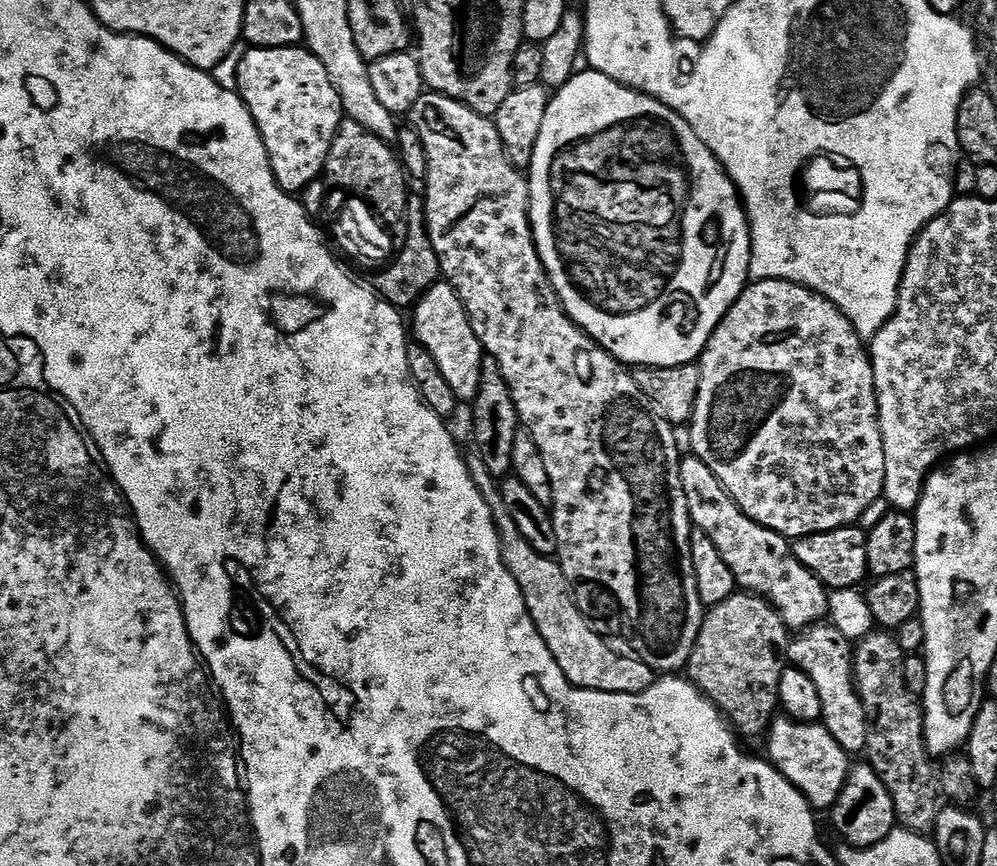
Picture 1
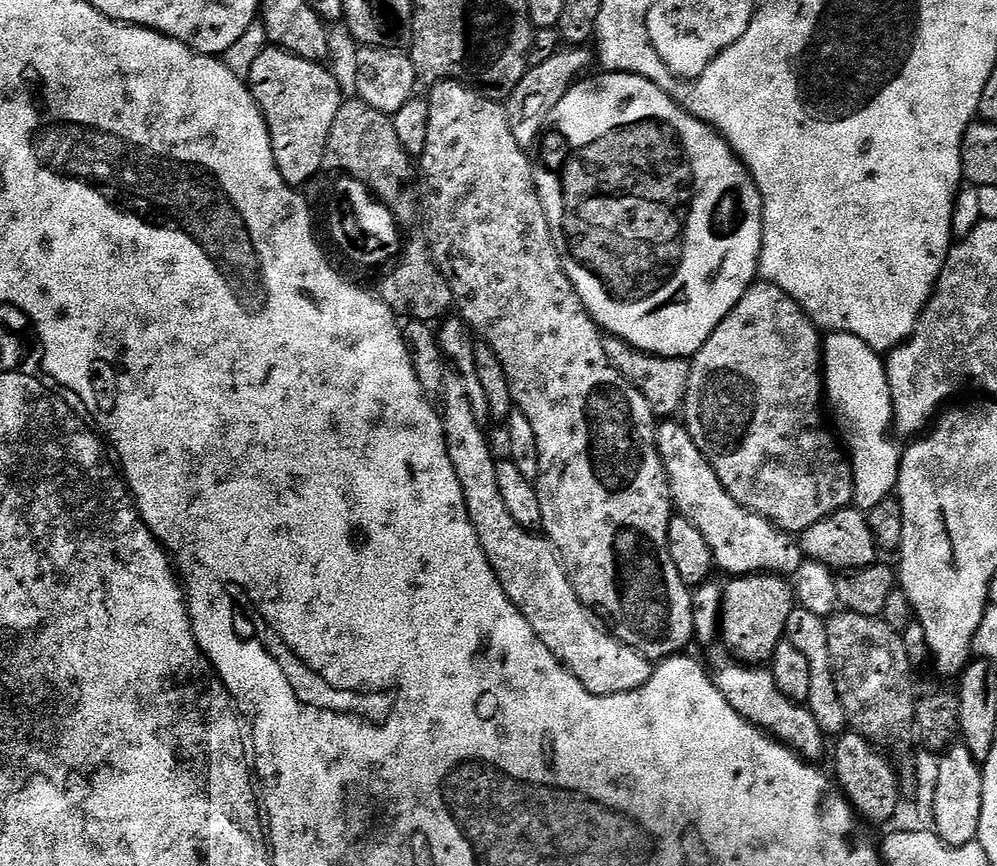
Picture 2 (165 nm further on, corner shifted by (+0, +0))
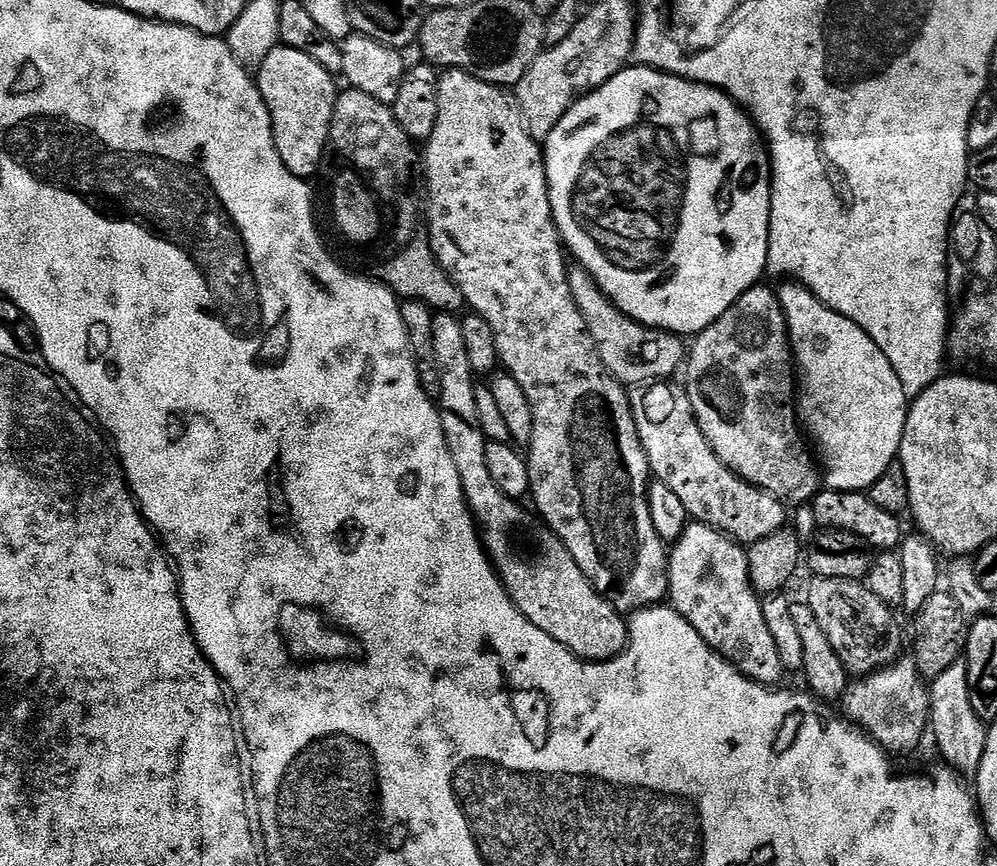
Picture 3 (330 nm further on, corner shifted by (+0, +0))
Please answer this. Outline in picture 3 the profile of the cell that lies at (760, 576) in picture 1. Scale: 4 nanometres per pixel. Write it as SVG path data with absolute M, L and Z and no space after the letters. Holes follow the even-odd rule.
M657 382L645 387L640 400L638 396L632 406L652 476L674 490L695 523L710 526L737 544L750 546L770 538L770 534L778 534L790 520L785 501L746 482L720 461L698 426L687 387L676 383Z

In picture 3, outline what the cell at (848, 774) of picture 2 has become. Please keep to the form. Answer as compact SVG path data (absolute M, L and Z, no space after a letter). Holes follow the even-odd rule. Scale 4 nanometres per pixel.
M901 658L869 676L853 679L842 697L843 704L843 715L889 754L912 752L929 735L930 688L912 658Z

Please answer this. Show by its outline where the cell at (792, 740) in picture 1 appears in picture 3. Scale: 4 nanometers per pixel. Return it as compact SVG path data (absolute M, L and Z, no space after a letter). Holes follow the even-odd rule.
M689 523L688 529L676 544L671 545L668 554L668 600L670 607L706 642L717 654L733 664L746 678L759 684L776 686L785 679L786 673L782 666L782 657L778 654L778 645L770 634L770 626L766 626L766 614L761 597L750 582L750 566L745 545L737 544L728 536L722 535L705 524Z

